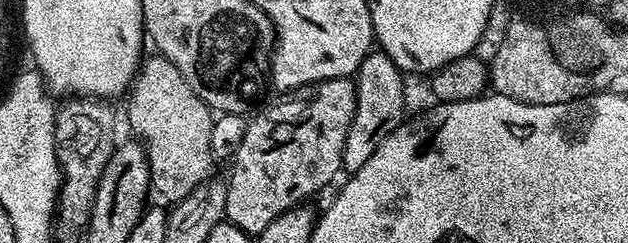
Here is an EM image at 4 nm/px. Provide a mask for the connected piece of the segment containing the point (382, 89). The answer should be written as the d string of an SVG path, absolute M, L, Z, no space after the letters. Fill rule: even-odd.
M372 50L367 53L367 57L361 62L357 73L357 85L355 93L357 102L355 103L355 117L349 126L349 134L345 138L343 147L342 171L350 174L361 170L369 158L381 146L381 142L395 128L399 127L404 119L403 103L407 96L403 93L404 73L399 67L388 58L381 50Z

